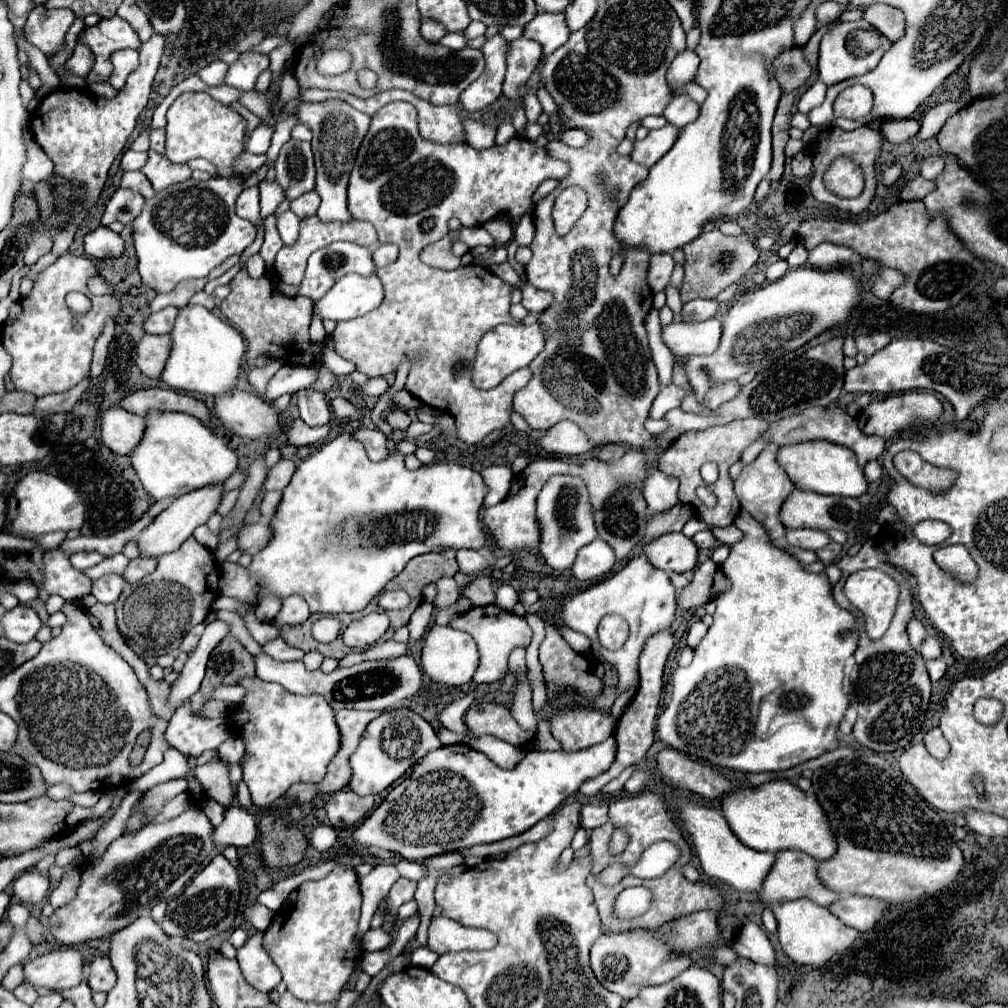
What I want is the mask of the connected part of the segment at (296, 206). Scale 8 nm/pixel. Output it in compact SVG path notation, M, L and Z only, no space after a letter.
M310 191L310 193L304 193L304 195L298 199L298 203L290 203L290 209L292 209L300 219L306 219L306 217L310 217L310 215L316 213L318 201L320 201L318 193L316 193L316 191Z

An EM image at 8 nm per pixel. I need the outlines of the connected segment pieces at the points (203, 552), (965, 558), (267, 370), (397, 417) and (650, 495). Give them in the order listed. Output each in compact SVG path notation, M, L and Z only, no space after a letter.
M188 537L176 551L158 559L154 573L142 581L128 585L116 601L118 629L126 643L142 659L156 659L160 655L176 653L186 629L192 623L202 623L220 593L220 565L210 549L202 547L194 537Z
M964 545L940 547L934 552L933 559L942 569L952 571L960 581L972 581L978 575L978 567Z
M272 359L266 367L254 367L252 371L248 371L248 383L256 389L256 393L258 393L260 397L264 397L266 385L268 385L270 377L274 377L274 373L276 373L280 367L282 367L282 363Z
M394 409L392 413L388 413L386 421L388 421L388 425L390 425L392 429L402 429L402 431L412 423L410 415L404 413L404 411L400 411L400 409Z
M650 469L642 487L644 499L654 513L666 511L678 503L678 479L670 477L658 469Z

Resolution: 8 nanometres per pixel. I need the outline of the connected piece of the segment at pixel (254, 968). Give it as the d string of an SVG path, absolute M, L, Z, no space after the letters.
M264 933L252 935L242 949L238 949L238 963L242 975L254 989L272 991L280 983L280 971L274 965L272 957L264 949Z

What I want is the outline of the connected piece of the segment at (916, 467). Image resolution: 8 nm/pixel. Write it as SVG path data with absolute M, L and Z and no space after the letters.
M898 453L894 457L894 465L904 479L920 489L930 489L932 493L942 493L950 485L954 485L957 472L949 469L932 467L918 453Z

